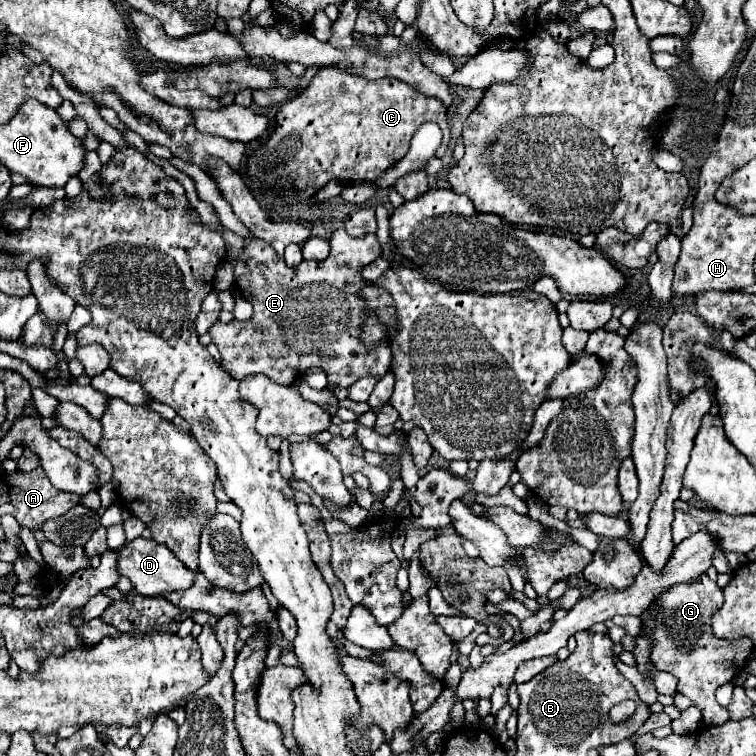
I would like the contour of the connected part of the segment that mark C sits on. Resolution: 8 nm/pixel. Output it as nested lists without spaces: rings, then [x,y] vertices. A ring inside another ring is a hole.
[[[341,67],[319,69],[301,95],[281,105],[275,121],[275,133],[247,161],[247,175],[255,189],[281,187],[287,179],[293,179],[299,197],[315,195],[331,177],[343,183],[375,181],[405,157],[415,129],[425,121],[437,123],[443,131],[437,157],[447,153],[451,139],[447,111],[439,101],[425,97],[405,81],[391,77],[371,81],[363,75],[347,73]],[[313,183],[317,183],[317,189]]]

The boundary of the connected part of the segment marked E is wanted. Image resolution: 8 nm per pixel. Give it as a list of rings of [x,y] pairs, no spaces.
[[[337,229],[331,235],[329,243],[331,253],[325,261],[301,261],[297,267],[287,267],[283,257],[279,257],[269,243],[257,237],[243,237],[245,247],[241,249],[241,255],[231,261],[231,265],[235,271],[237,291],[241,291],[243,297],[253,305],[253,317],[247,321],[233,319],[231,323],[215,323],[209,329],[209,335],[221,353],[221,367],[229,375],[241,381],[251,373],[263,373],[279,385],[293,385],[293,381],[299,379],[309,367],[321,367],[331,383],[337,383],[339,387],[347,389],[365,375],[383,377],[383,373],[389,371],[391,339],[383,337],[383,341],[377,341],[377,345],[373,347],[367,347],[361,341],[361,333],[367,321],[365,309],[373,309],[377,319],[383,321],[383,325],[389,325],[391,329],[399,325],[397,309],[387,289],[371,285],[361,275],[363,267],[381,257],[381,245],[377,241],[377,235],[373,233],[355,239],[347,235],[345,229]]]

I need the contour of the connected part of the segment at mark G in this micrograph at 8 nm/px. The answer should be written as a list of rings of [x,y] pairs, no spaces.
[[[705,573],[693,581],[671,585],[663,595],[663,613],[659,613],[657,643],[651,653],[659,671],[667,671],[679,679],[677,691],[687,695],[693,705],[703,709],[705,725],[721,725],[729,719],[727,709],[715,701],[715,691],[737,677],[753,653],[753,641],[741,639],[717,639],[711,633],[711,613],[723,605],[723,589],[711,581]]]

